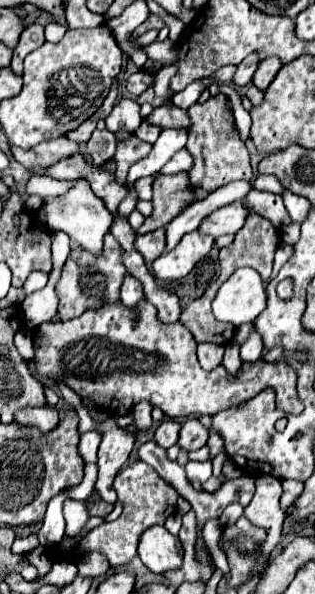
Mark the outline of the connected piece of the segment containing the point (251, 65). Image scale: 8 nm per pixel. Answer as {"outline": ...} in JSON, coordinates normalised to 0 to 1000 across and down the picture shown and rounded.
{"outline":[[[797,91],[797,94],[784,94],[765,108],[752,108],[752,118],[746,118],[746,125],[740,125],[740,145],[752,145],[752,148],[771,148],[771,145],[784,145],[790,138],[797,138],[797,128],[810,125],[810,118],[816,118],[816,94],[810,91]]]}

